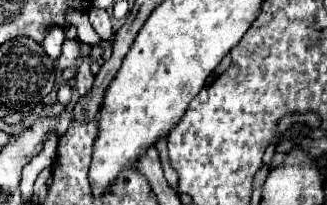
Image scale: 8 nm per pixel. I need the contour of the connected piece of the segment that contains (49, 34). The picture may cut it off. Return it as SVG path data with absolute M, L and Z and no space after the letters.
M50 27L50 29L46 29L46 37L42 41L42 47L48 51L48 55L52 59L56 59L60 55L62 41L64 41L64 29L62 27Z

